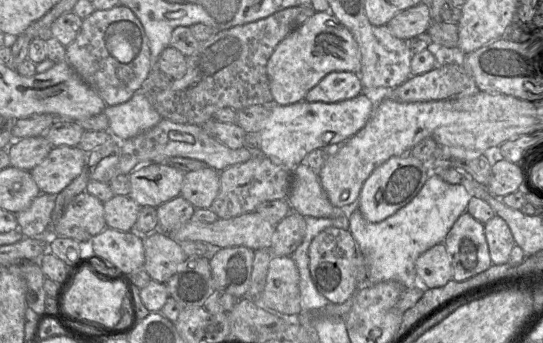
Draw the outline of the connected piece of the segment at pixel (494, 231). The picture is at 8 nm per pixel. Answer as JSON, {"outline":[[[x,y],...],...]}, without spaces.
{"outline":[[[495,215],[484,225],[493,265],[509,262],[515,240],[507,222],[499,215]]]}

